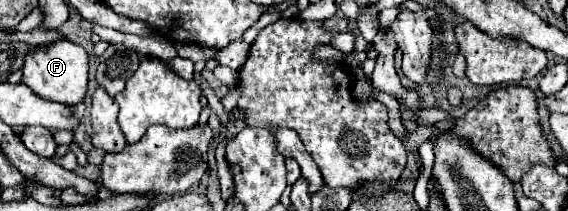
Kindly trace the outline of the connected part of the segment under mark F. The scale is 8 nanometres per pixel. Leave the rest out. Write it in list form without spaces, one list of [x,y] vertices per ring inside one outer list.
[[[54,42],[48,46],[38,46],[36,52],[30,52],[24,58],[22,82],[30,86],[32,92],[36,92],[36,96],[44,100],[76,106],[86,96],[88,70],[90,70],[90,56],[82,46],[72,44],[72,42]]]

